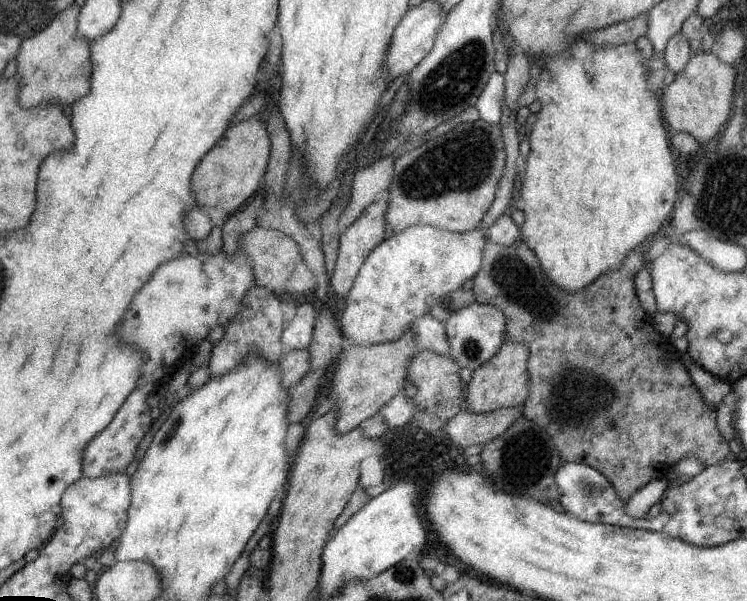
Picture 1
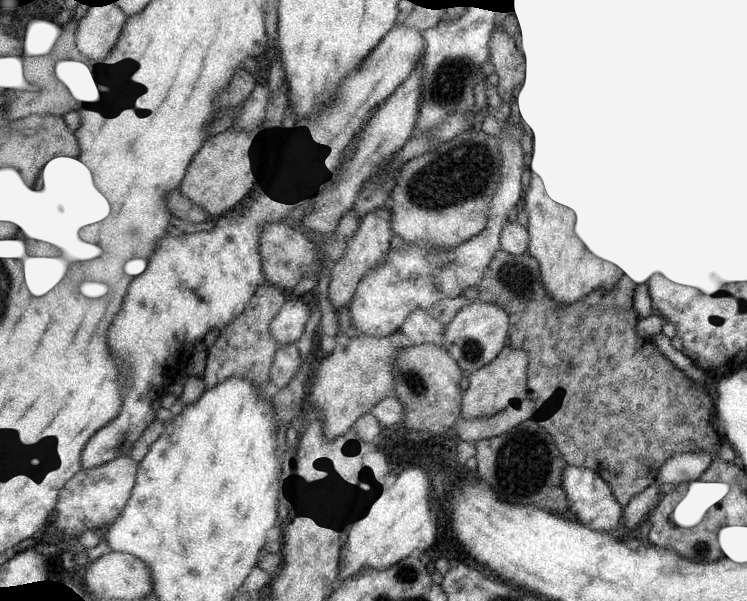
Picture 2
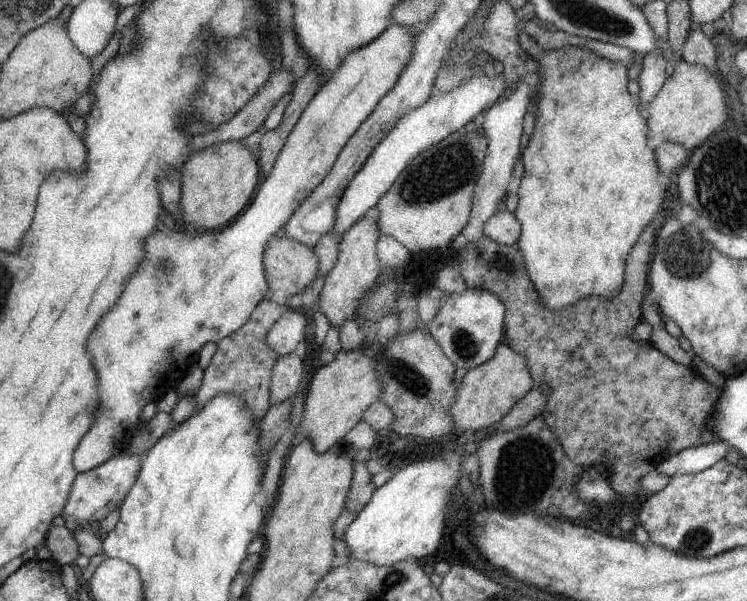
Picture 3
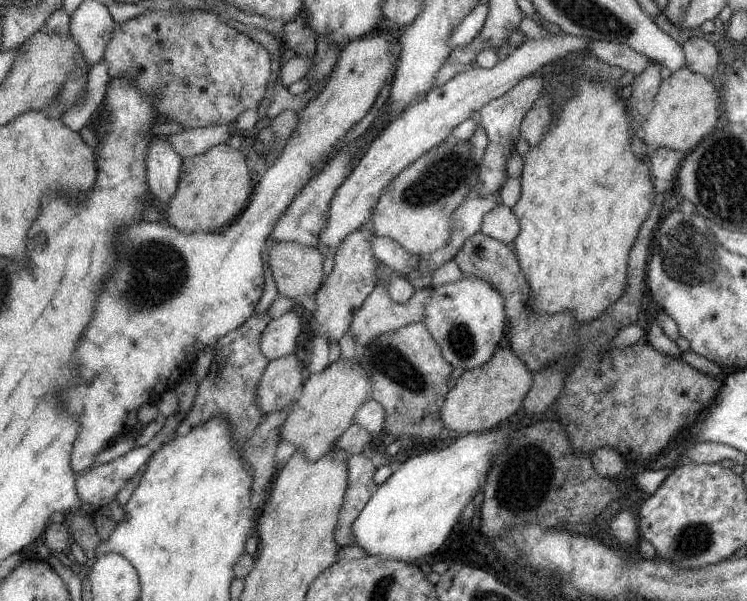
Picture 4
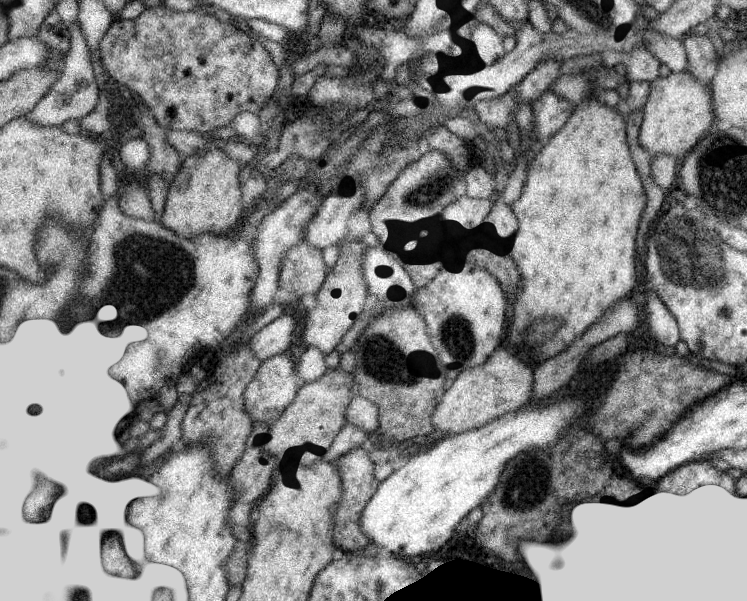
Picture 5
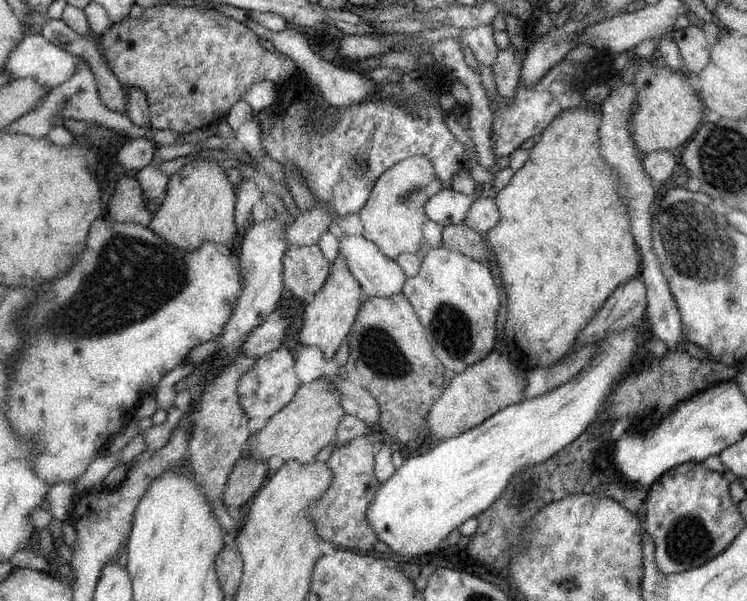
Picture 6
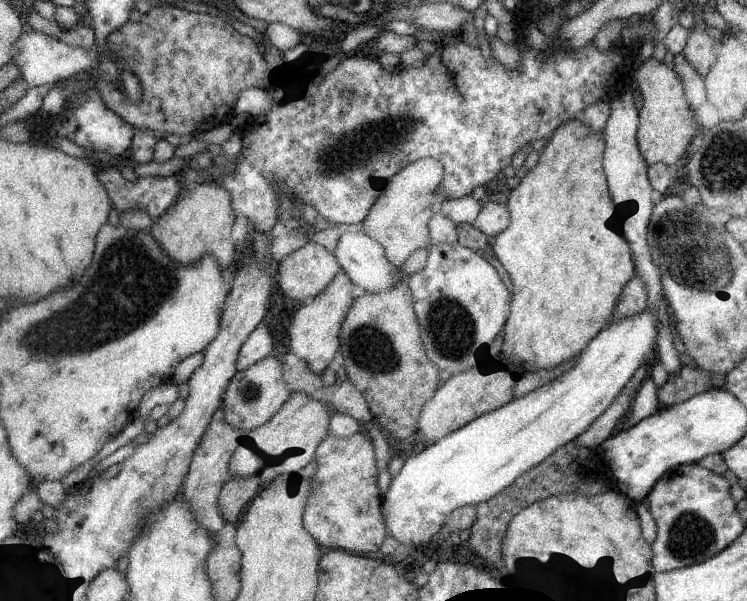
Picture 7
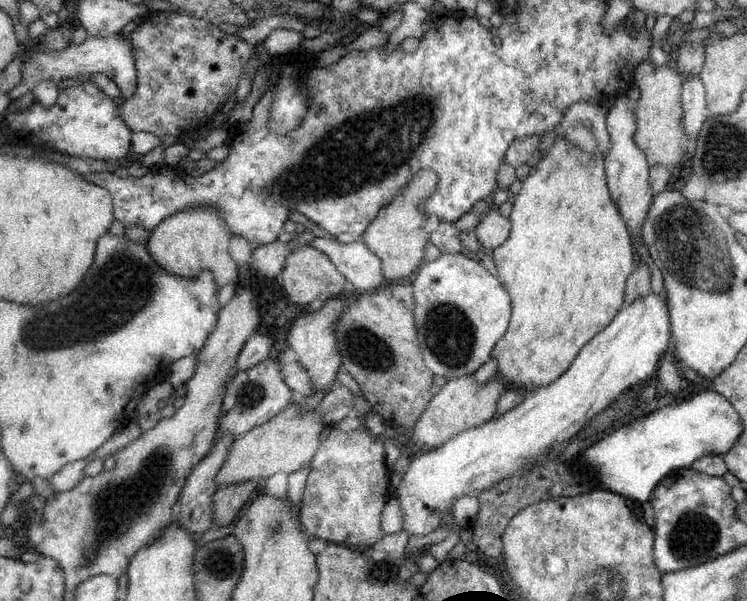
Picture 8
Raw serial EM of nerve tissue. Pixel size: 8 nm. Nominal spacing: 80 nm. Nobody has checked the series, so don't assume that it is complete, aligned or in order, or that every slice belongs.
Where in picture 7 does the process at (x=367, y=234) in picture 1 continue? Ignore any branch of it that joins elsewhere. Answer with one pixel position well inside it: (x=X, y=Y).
(x=314, y=334)

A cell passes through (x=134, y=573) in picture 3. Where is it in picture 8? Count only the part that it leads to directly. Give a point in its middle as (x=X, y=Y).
(x=95, y=598)

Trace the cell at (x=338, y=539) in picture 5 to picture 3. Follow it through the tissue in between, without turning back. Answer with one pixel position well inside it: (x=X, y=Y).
(x=361, y=487)

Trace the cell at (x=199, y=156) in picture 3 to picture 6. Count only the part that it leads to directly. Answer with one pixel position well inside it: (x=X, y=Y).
(x=198, y=207)

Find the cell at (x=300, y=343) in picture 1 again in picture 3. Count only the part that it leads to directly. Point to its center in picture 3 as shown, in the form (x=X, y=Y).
(x=287, y=332)

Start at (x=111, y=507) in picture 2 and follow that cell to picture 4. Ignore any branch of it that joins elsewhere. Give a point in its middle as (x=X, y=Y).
(x=97, y=487)

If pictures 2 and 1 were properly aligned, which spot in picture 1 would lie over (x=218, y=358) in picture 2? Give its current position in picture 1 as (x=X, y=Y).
(x=219, y=365)

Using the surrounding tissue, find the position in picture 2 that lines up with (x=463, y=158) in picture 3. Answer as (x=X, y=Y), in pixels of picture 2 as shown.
(x=470, y=167)

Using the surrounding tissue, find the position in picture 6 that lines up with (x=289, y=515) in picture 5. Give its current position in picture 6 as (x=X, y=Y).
(x=288, y=510)

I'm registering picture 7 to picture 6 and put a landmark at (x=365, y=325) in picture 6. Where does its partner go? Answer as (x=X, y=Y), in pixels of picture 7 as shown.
(x=364, y=328)

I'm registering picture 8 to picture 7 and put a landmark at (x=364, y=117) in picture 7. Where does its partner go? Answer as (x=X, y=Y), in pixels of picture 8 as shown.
(x=362, y=119)

